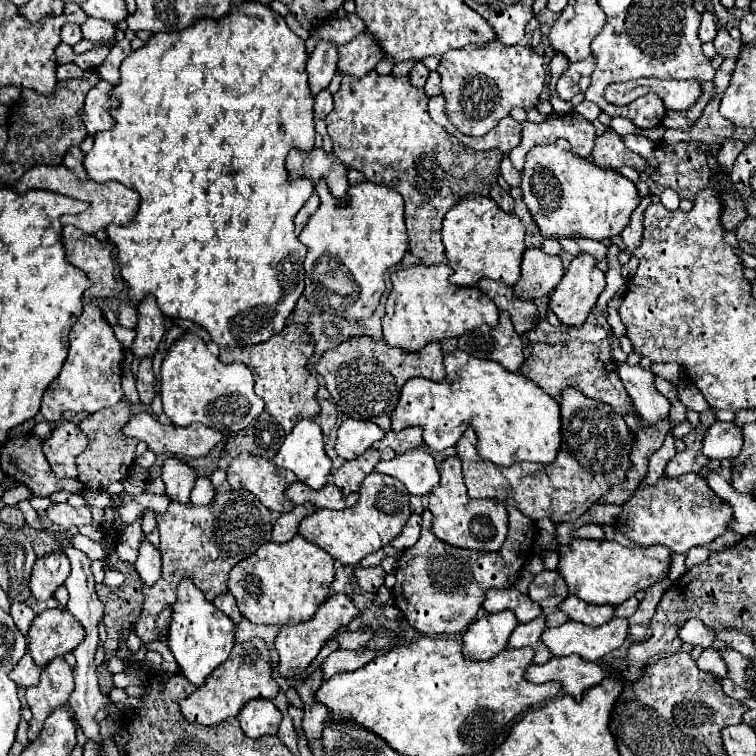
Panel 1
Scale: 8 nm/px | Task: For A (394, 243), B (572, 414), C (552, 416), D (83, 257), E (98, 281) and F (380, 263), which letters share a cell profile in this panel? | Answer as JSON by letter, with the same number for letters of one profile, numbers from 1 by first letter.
{"A":1,"B":2,"C":3,"D":4,"E":4,"F":1}

